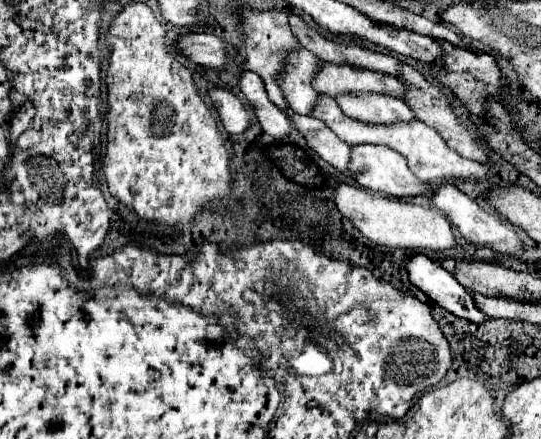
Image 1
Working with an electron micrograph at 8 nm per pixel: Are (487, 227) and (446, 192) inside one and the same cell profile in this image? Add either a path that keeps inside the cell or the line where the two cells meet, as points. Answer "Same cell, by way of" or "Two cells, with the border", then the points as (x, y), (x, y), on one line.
Same cell, by way of (463, 216)

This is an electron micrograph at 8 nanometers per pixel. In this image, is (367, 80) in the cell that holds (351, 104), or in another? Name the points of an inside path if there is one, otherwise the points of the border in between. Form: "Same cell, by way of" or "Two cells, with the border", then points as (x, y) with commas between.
Two cells, with the border (336, 98), (340, 96), (340, 94), (349, 93), (382, 93), (403, 100)

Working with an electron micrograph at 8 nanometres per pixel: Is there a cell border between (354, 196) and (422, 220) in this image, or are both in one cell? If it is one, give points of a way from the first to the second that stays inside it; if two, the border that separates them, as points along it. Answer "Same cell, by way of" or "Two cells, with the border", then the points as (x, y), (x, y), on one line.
Same cell, by way of (385, 209)

